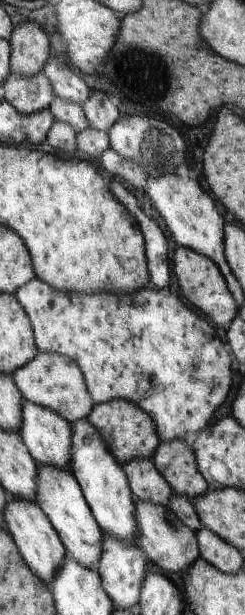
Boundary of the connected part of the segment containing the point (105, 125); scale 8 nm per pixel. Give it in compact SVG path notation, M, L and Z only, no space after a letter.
M92 91L82 107L90 126L100 131L107 132L119 118L117 106L103 92Z

